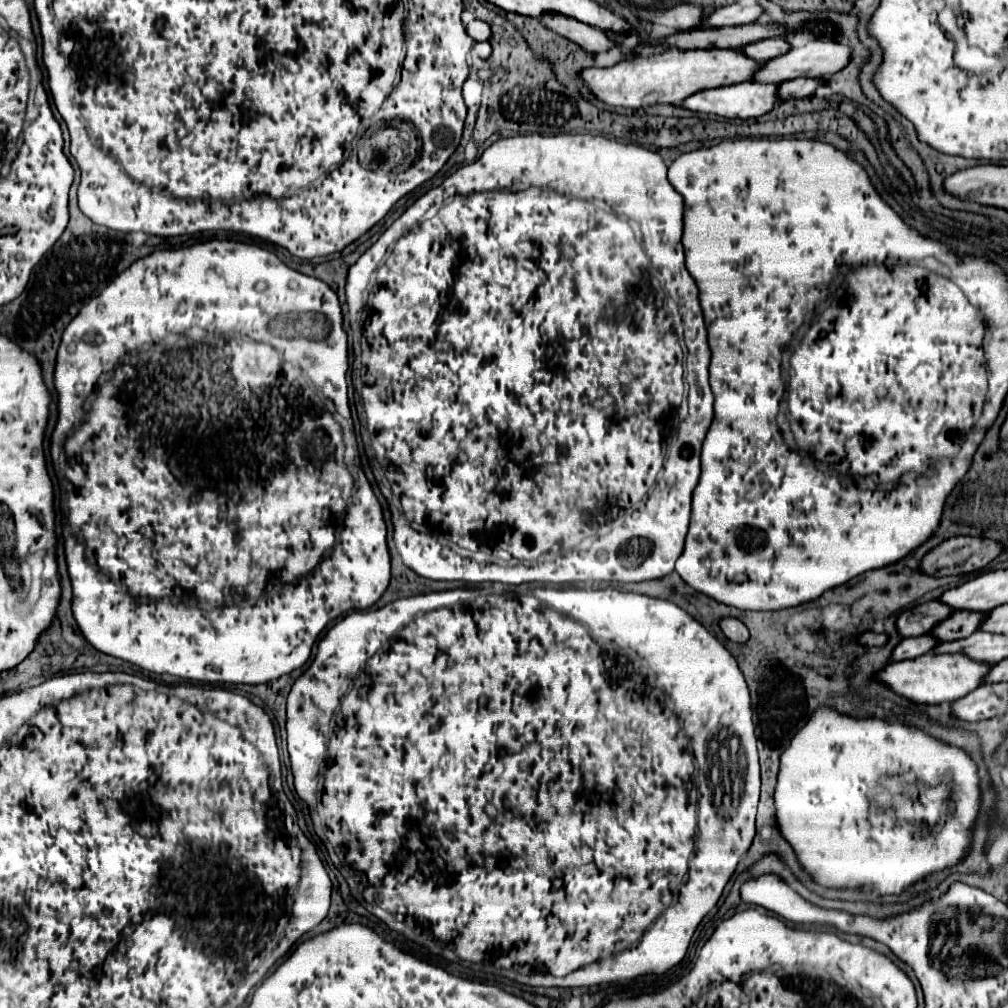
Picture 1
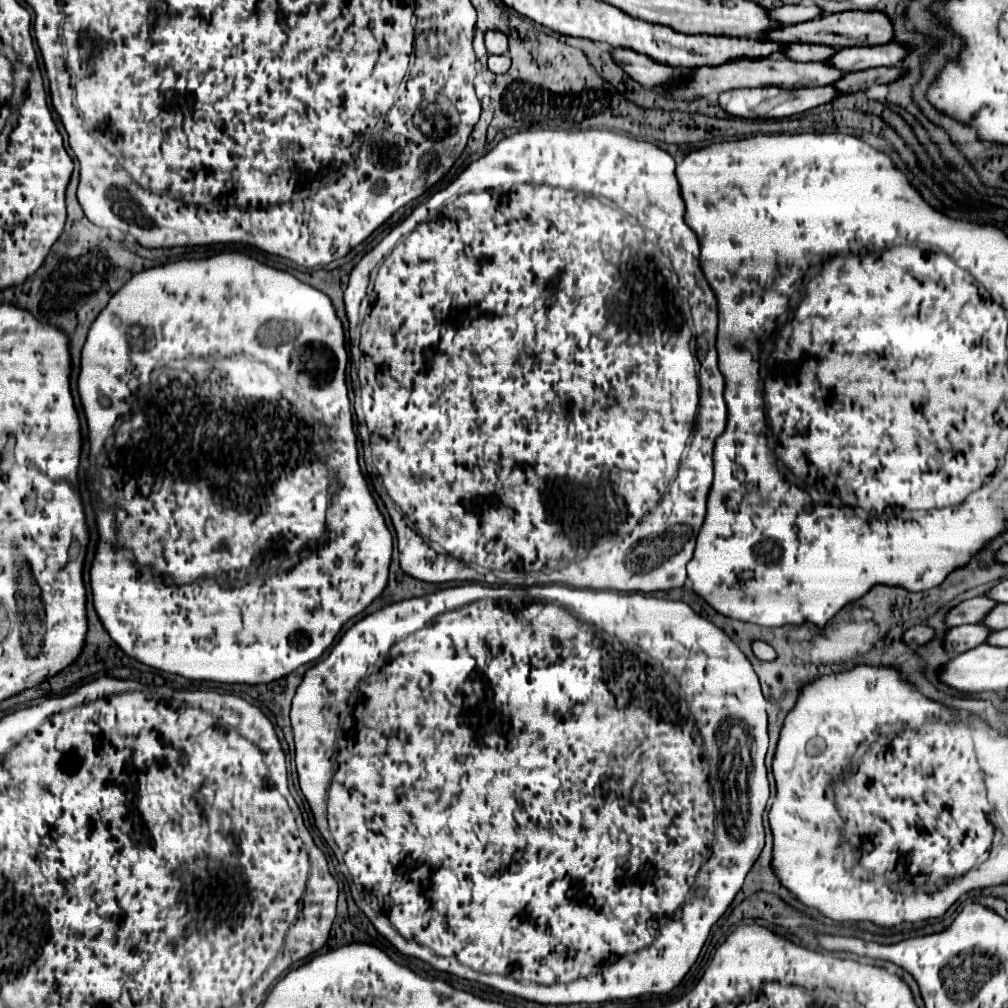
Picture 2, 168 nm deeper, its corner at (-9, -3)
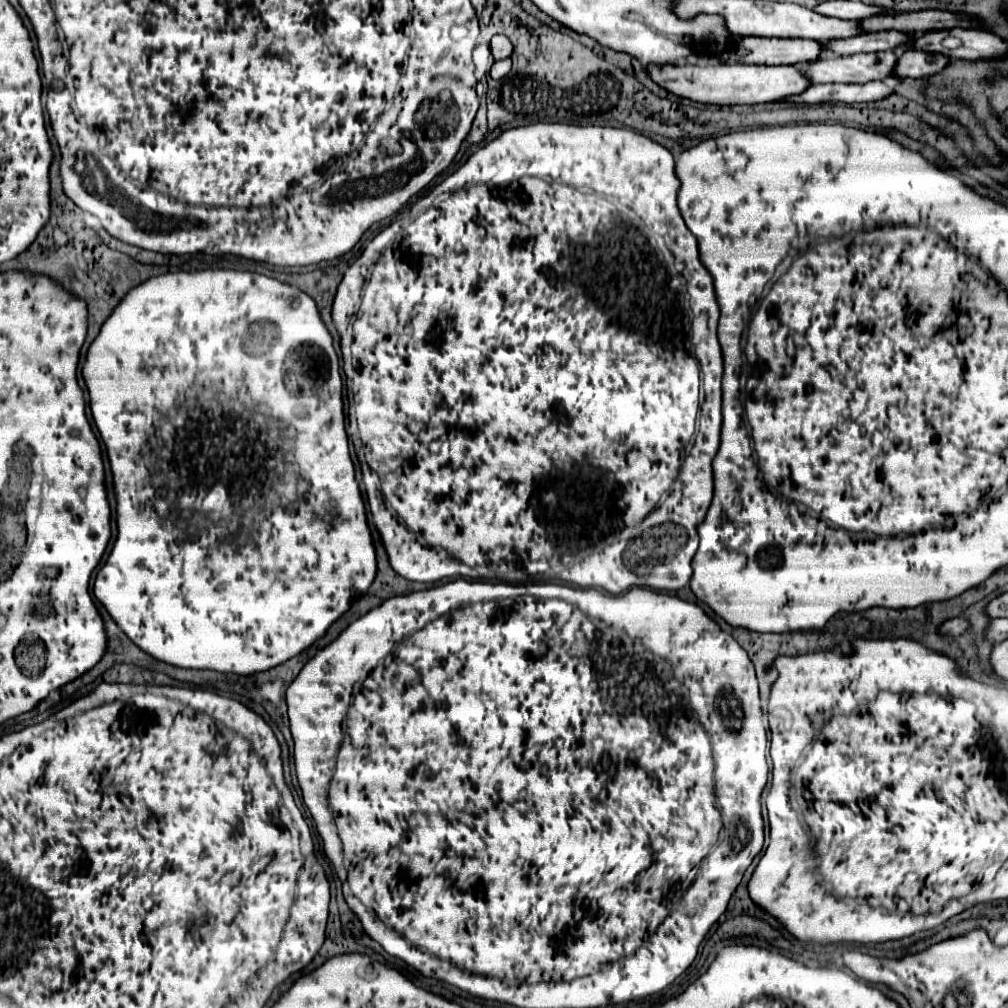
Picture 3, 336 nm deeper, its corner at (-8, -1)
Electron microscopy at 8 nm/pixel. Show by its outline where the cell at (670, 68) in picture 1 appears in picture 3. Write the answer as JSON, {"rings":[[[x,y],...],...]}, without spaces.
{"rings":[[[879,51],[879,53],[865,53],[865,55],[847,55],[847,57],[819,57],[819,61],[809,61],[799,65],[801,73],[813,83],[867,83],[867,81],[881,81],[889,77],[893,65],[897,61],[897,55],[891,51]]]}

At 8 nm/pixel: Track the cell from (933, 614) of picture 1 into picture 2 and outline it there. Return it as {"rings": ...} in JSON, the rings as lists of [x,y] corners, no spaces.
{"rings":[[[974,597],[974,599],[962,601],[946,615],[946,623],[950,627],[958,627],[964,623],[982,623],[984,615],[988,615],[988,611],[992,611],[994,605],[996,603],[992,603],[992,599],[988,597]]]}

